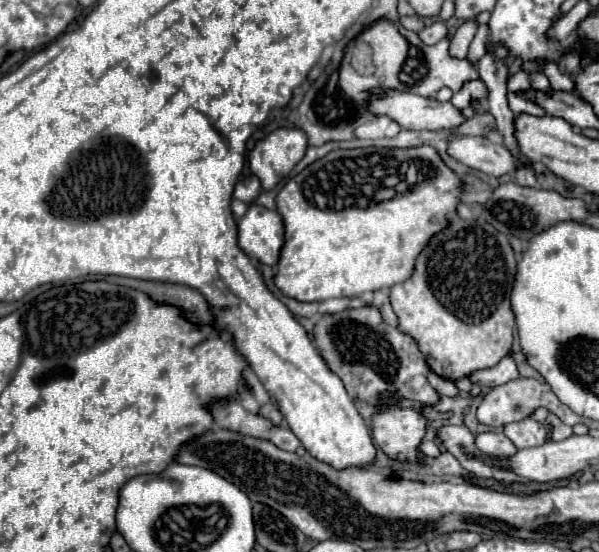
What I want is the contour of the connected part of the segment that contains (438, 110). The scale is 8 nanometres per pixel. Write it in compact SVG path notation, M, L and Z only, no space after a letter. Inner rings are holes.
M375 89L369 109L375 115L391 117L407 129L457 129L465 123L463 113L449 101L441 103L413 93L383 93Z

